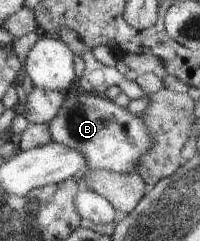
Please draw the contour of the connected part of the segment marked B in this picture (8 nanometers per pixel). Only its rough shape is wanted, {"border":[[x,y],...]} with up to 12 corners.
{"border":[[64,92],[52,140],[129,173],[155,141],[102,95]]}

